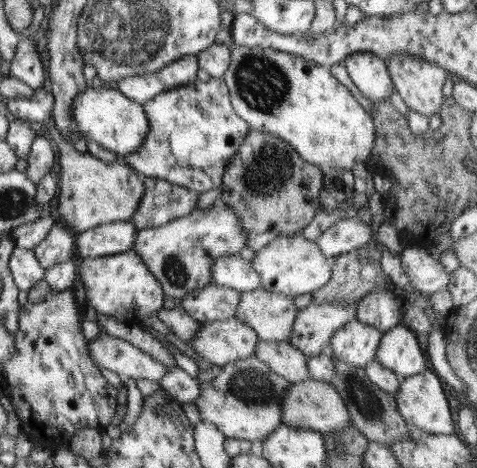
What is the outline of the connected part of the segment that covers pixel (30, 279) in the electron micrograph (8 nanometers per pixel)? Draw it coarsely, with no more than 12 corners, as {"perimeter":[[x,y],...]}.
{"perimeter":[[15,247],[9,265],[19,290],[45,278],[34,251]]}

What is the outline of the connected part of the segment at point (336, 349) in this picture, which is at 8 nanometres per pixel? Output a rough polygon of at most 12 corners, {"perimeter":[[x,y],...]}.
{"perimeter":[[356,318],[330,339],[333,356],[364,368],[383,333]]}

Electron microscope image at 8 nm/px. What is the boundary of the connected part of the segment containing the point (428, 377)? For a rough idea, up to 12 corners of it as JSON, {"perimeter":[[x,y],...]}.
{"perimeter":[[401,378],[398,412],[430,435],[455,433],[440,378]]}

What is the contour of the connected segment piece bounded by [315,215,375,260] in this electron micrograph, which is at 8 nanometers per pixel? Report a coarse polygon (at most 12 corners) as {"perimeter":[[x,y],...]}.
{"perimeter":[[350,215],[316,240],[328,259],[371,246],[372,228]]}

